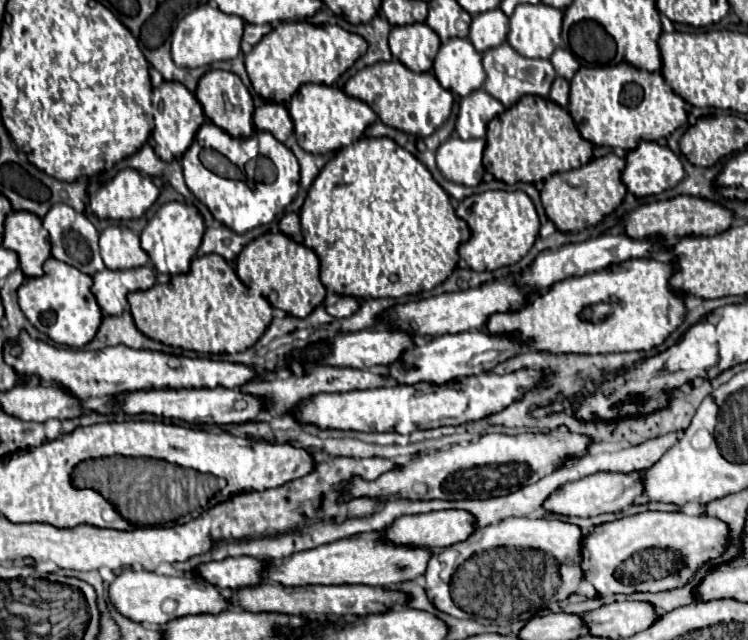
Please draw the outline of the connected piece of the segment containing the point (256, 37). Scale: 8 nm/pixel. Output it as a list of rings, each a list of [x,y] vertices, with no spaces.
[[[246,23],[244,25],[244,41],[250,43],[250,45],[256,45],[266,33],[270,33],[272,27],[266,23],[266,25],[252,25],[252,23]]]

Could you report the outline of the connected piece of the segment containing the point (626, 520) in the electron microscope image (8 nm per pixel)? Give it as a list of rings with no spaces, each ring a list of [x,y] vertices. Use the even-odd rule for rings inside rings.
[[[646,511],[646,513],[632,515],[632,517],[622,517],[612,523],[604,523],[604,525],[596,527],[594,533],[586,535],[582,541],[582,557],[584,557],[582,569],[584,569],[584,579],[590,581],[598,589],[600,595],[636,593],[636,591],[658,593],[658,591],[670,591],[674,587],[684,587],[704,563],[718,559],[726,547],[730,547],[730,527],[726,527],[726,523],[722,523],[720,519],[714,519],[710,515],[690,517],[680,511],[676,511],[676,513]],[[652,547],[672,549],[684,557],[684,565],[676,571],[678,577],[676,577],[676,573],[670,573],[664,579],[644,579],[642,583],[640,581],[624,583],[614,577],[616,569],[630,555],[634,555],[636,551],[642,551],[642,549],[652,549]]]

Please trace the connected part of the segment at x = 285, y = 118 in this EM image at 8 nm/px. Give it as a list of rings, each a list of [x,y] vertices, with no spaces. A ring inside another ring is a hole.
[[[262,103],[260,107],[256,107],[252,121],[256,129],[270,131],[282,143],[292,133],[292,117],[288,109],[280,103]]]

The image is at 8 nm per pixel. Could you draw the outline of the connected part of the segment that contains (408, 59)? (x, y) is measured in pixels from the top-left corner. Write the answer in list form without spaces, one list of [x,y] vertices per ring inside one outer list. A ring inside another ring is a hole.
[[[426,23],[398,25],[390,31],[392,55],[414,73],[432,69],[438,47],[440,39],[434,31],[430,31],[430,27],[426,27]]]

